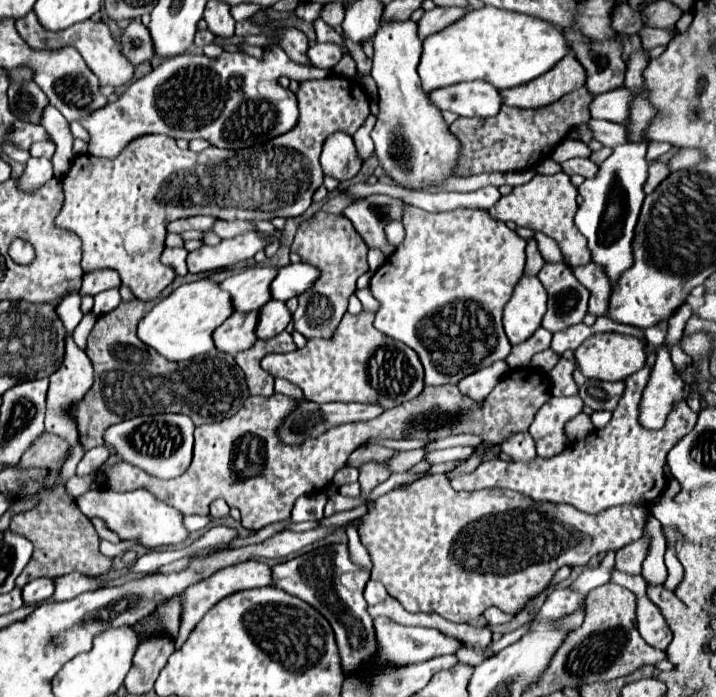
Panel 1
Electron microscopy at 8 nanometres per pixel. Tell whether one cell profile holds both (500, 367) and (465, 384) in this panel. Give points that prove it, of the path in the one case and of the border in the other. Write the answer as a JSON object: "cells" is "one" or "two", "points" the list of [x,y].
{"cells":"one","points":[[482,377]]}

